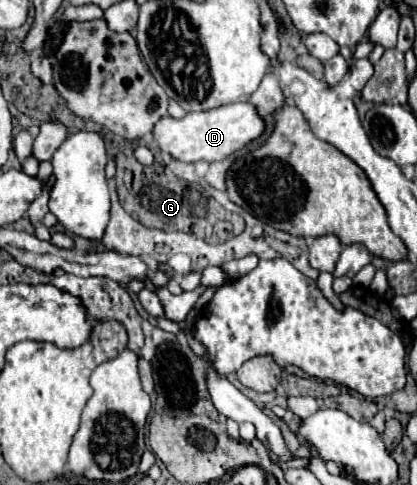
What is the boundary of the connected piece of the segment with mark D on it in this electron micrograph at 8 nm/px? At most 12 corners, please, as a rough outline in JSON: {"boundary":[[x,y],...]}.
{"boundary":[[239,101],[153,135],[179,161],[221,161],[265,131],[255,105]]}

